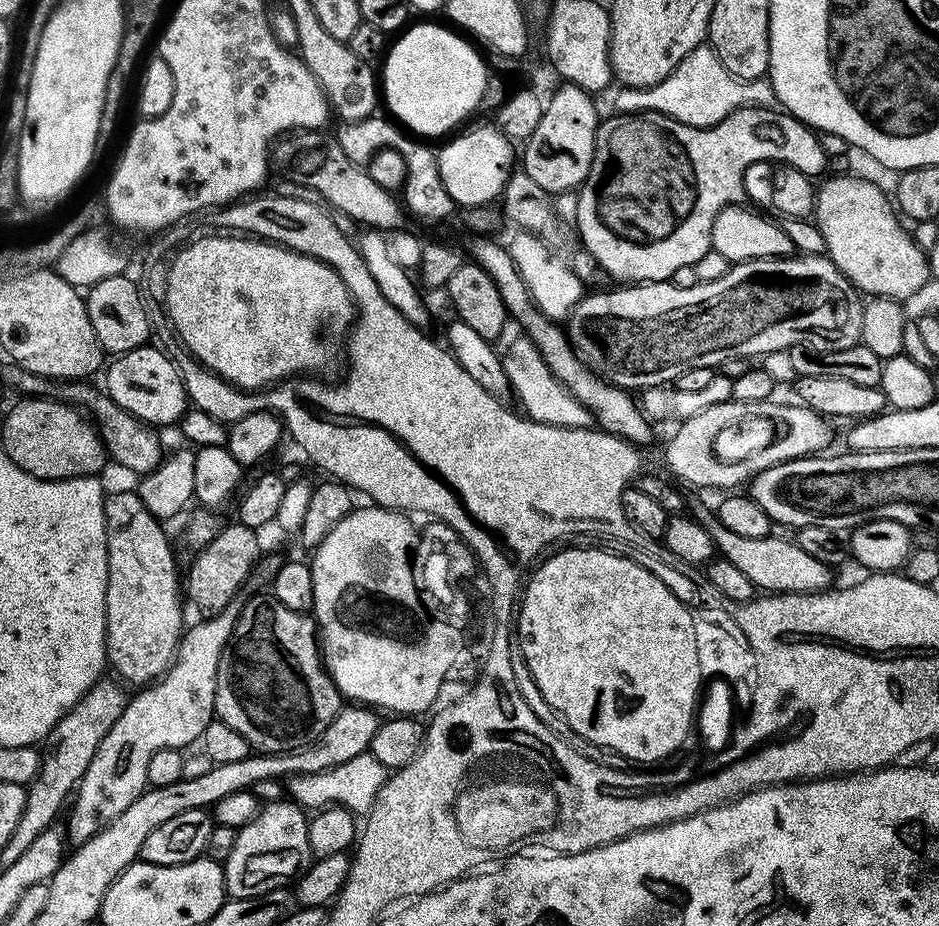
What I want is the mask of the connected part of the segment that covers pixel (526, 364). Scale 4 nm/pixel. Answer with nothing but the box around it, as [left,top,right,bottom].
[502,335,594,428]

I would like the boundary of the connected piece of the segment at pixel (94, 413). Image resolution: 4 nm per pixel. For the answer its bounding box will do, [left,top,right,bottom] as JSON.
[69,382,163,476]

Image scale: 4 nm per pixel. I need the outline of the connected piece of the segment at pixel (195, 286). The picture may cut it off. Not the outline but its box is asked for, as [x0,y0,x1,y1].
[164,234,354,390]

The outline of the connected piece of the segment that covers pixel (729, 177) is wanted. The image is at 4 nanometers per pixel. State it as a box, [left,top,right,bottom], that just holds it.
[574,107,829,282]

